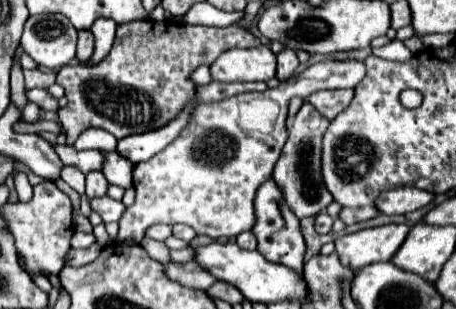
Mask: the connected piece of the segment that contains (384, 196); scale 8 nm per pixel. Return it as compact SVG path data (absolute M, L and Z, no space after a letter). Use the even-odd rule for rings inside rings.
M407 186L407 188L393 188L393 190L381 192L375 200L375 208L381 214L407 214L423 208L431 200L433 200L433 194Z

